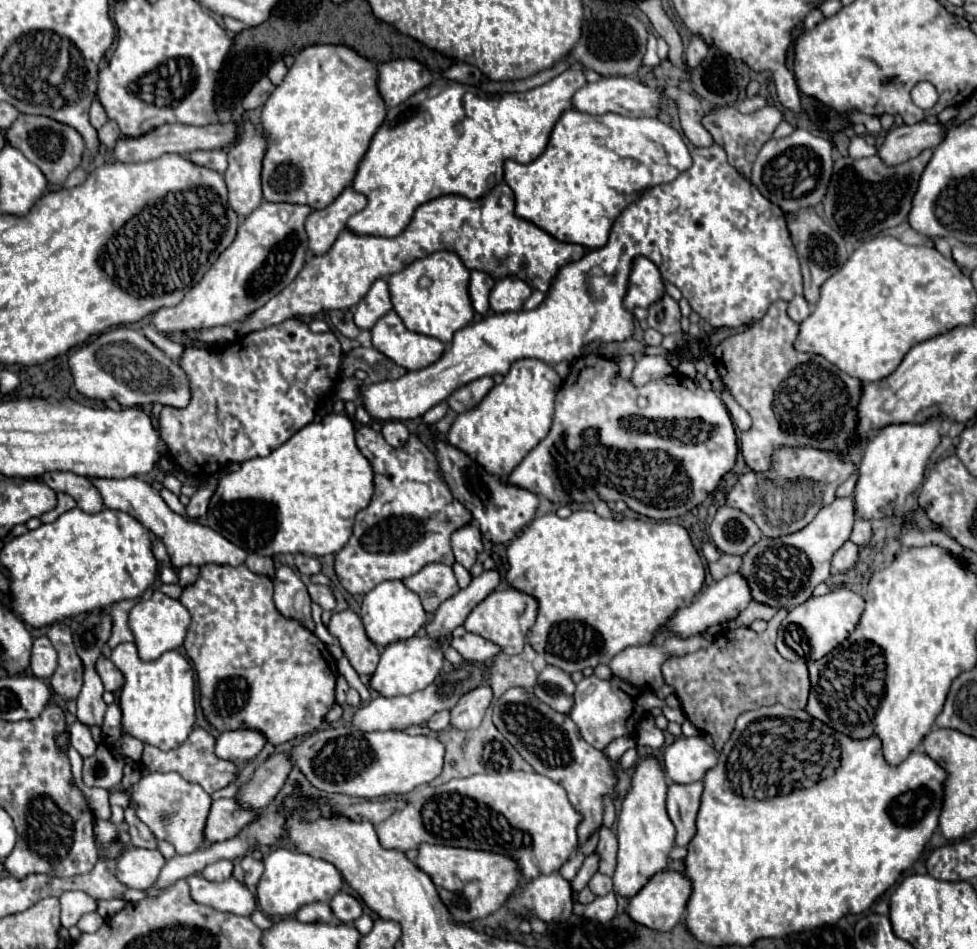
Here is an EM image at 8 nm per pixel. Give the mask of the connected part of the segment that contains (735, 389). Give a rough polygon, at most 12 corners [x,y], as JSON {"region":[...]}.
{"region":[[788,302],[716,346],[750,414],[754,472],[780,446],[852,446],[862,382],[794,350]]}

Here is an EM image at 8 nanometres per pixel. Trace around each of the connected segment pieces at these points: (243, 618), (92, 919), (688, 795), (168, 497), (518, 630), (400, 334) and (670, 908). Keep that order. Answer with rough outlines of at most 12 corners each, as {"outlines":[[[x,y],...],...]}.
{"outlines":[[[272,580],[184,588],[206,720],[272,746],[324,726],[336,660]],[[96,912],[78,920],[82,932],[96,932],[104,920]],[[668,784],[676,844],[696,834],[704,784]],[[160,488],[160,496],[170,510],[184,516],[184,506],[170,490]],[[514,588],[488,594],[464,628],[520,654],[538,604]],[[394,310],[372,344],[406,370],[434,364],[446,348],[410,332]],[[662,870],[628,902],[628,916],[668,932],[686,914],[692,882]]]}

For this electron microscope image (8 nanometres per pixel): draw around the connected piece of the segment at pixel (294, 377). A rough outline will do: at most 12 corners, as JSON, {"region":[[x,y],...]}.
{"region":[[294,318],[186,348],[160,438],[202,480],[312,422],[342,348]]}

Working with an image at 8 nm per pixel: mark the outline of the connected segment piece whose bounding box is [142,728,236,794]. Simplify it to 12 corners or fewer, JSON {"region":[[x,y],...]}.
{"region":[[194,728],[162,752],[146,746],[146,772],[178,772],[208,794],[226,788],[236,764],[214,754],[216,738]]}

